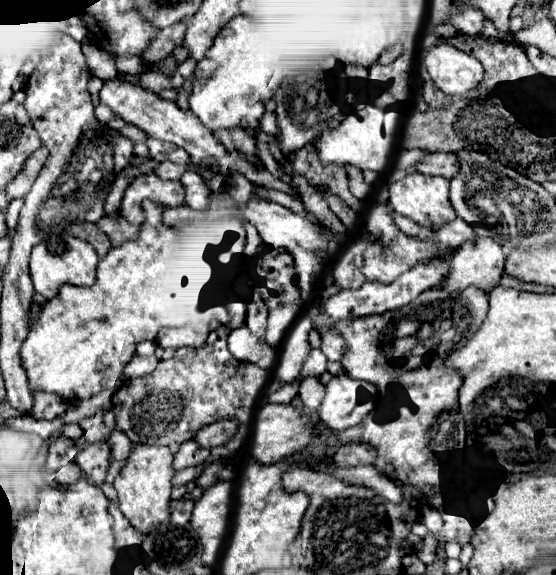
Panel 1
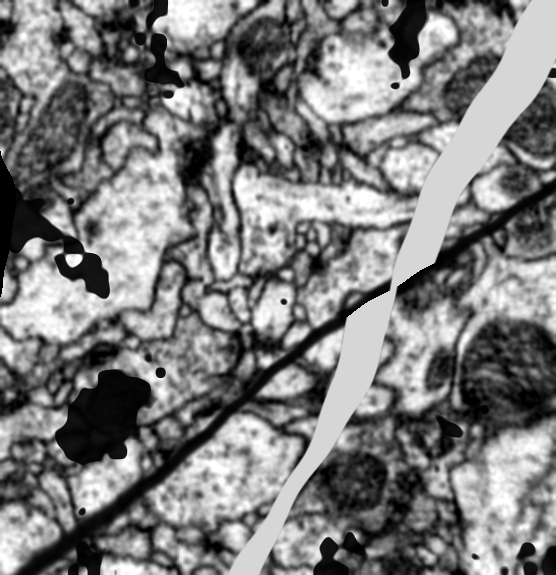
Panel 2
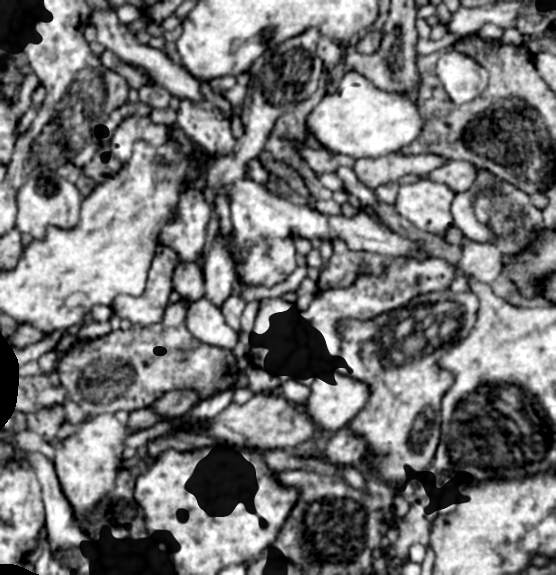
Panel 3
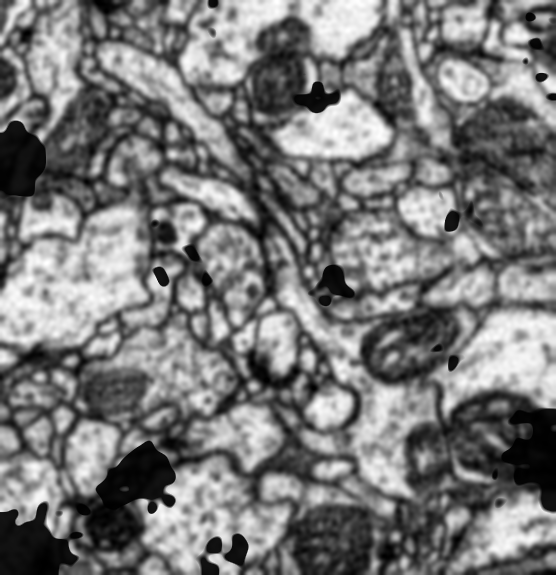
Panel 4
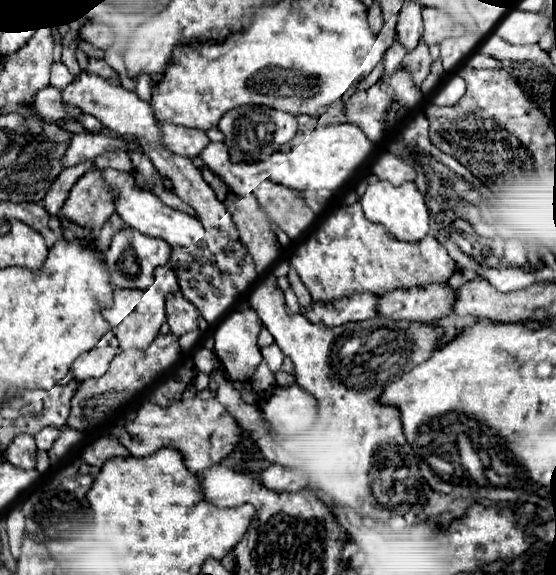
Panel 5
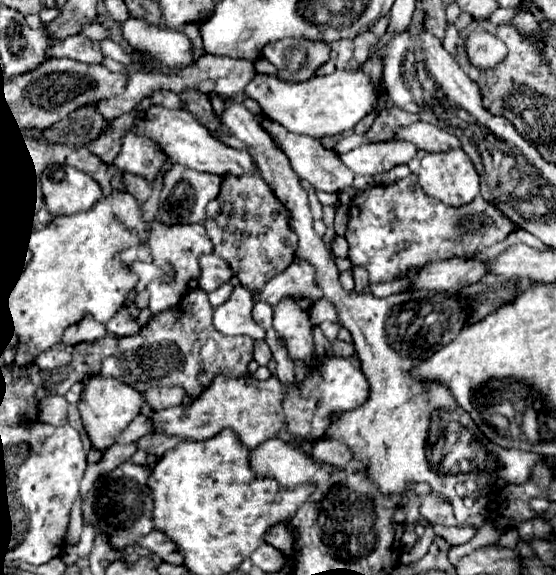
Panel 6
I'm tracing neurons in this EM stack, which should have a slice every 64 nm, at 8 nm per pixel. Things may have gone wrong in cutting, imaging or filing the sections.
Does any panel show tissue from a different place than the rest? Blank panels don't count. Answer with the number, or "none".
none

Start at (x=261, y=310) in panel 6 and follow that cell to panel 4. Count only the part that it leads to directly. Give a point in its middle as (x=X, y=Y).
(x=243, y=341)

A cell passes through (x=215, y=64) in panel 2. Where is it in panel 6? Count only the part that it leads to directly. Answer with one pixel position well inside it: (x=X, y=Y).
(x=322, y=107)

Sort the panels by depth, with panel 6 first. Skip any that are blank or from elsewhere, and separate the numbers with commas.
6, 5, 4, 1, 3, 2

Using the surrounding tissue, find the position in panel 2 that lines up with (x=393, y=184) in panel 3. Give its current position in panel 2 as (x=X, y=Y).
(x=377, y=149)

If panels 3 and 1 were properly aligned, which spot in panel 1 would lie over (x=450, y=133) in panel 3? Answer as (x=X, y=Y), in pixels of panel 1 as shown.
(x=443, y=126)

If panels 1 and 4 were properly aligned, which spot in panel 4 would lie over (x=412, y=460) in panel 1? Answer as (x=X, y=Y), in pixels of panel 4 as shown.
(x=397, y=468)

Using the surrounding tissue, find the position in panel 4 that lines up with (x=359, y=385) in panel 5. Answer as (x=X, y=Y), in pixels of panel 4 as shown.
(x=392, y=378)

